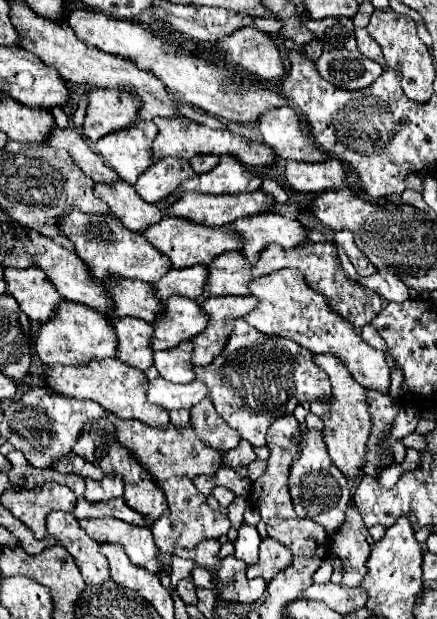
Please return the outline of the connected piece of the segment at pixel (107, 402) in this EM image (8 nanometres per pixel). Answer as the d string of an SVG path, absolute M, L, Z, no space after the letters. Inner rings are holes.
M106 358L102 360L102 364L88 362L86 366L64 366L64 364L46 366L46 382L50 390L56 390L62 396L78 400L86 398L94 400L122 420L140 420L152 426L166 426L170 421L168 411L146 400L148 383L143 381L147 381L147 378L142 370L136 370L126 362L120 362L118 358Z

